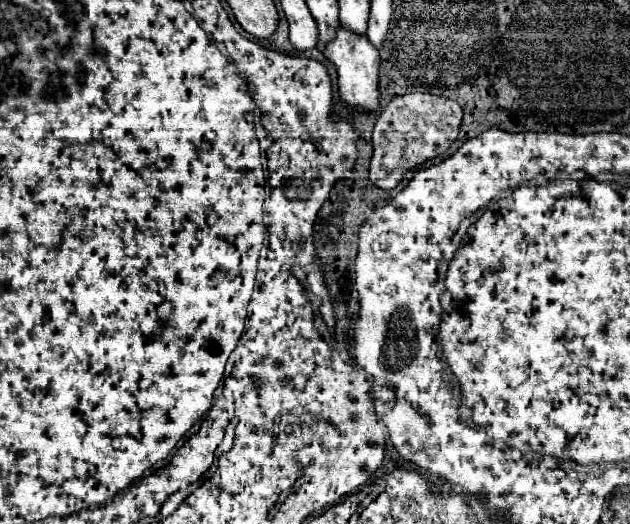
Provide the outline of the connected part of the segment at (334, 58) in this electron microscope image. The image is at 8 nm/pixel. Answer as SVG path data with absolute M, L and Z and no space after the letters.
M340 28L338 38L334 38L334 42L330 42L330 46L326 46L324 56L336 66L338 92L340 92L340 100L346 106L360 108L364 112L372 112L380 106L380 88L378 88L380 56L378 56L378 50L374 50L374 46L370 46L366 36L354 36Z

